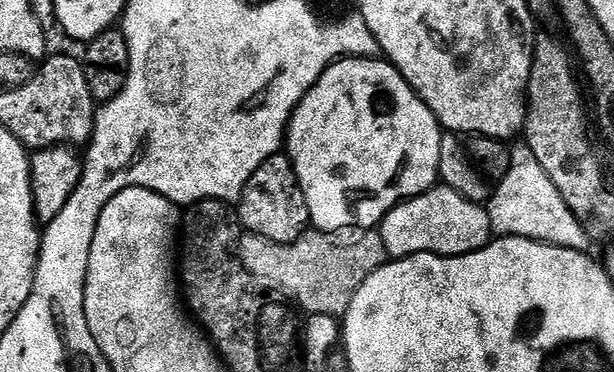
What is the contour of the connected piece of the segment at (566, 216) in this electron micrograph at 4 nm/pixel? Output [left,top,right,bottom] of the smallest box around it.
[486,142,582,248]

